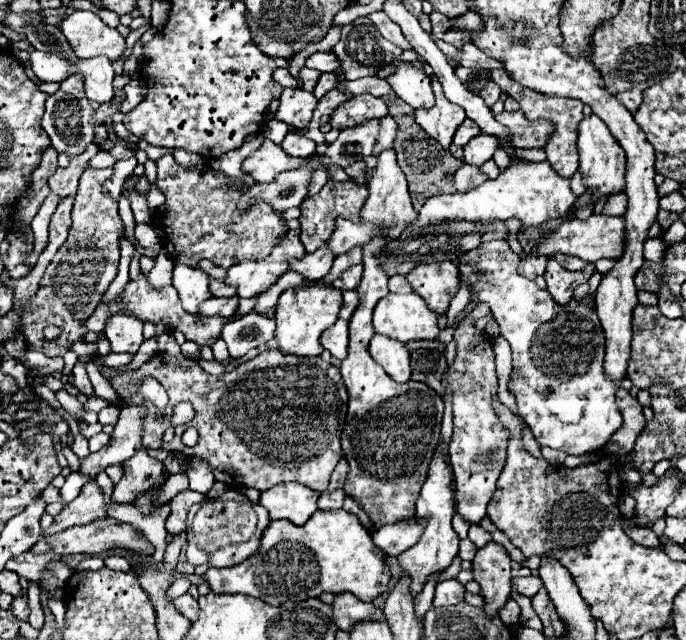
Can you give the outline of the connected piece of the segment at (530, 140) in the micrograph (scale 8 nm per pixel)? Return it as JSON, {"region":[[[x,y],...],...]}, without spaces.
{"region":[[[502,111],[498,115],[498,121],[512,131],[510,143],[522,149],[544,149],[554,131],[554,125],[550,121],[544,119],[528,121],[520,111],[516,113]]]}

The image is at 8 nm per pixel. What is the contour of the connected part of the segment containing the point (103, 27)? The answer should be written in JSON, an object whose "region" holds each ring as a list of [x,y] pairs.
{"region":[[[74,11],[60,29],[78,57],[106,55],[110,61],[118,61],[124,55],[126,39],[92,11]]]}

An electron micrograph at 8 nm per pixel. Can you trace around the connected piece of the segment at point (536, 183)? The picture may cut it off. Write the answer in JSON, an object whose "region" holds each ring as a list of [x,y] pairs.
{"region":[[[514,161],[514,163],[510,163],[510,167],[504,173],[500,173],[498,179],[494,179],[494,181],[490,179],[484,185],[480,185],[468,193],[430,197],[424,203],[422,211],[418,213],[416,221],[408,229],[422,229],[432,223],[454,221],[454,219],[488,223],[492,219],[506,221],[510,217],[516,217],[522,221],[522,225],[532,227],[532,225],[540,225],[550,219],[566,217],[572,211],[576,199],[578,197],[570,189],[570,179],[556,175],[556,171],[546,161],[542,161],[542,163]]]}

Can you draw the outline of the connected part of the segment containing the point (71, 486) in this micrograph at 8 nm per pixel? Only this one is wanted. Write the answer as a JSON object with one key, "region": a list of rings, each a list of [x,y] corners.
{"region":[[[70,473],[70,475],[66,477],[64,487],[60,489],[62,501],[64,501],[64,503],[70,503],[72,499],[76,499],[78,493],[80,493],[80,489],[82,489],[82,485],[88,483],[88,481],[94,481],[94,479],[92,479],[92,477],[86,477],[84,473]]]}

